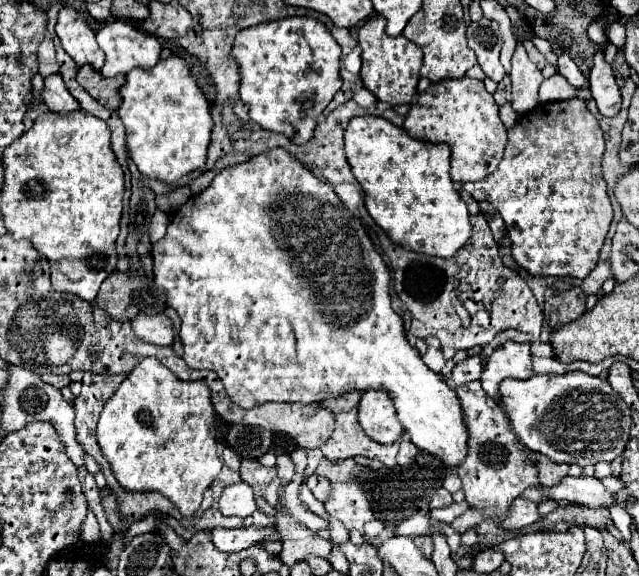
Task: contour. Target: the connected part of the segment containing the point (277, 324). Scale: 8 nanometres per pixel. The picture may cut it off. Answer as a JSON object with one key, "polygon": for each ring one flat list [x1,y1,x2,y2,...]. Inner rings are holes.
{"polygon":[[273,148,269,152,257,154,251,160,243,164,229,166,221,170,209,188,205,188,201,194,191,196,181,208,177,208,171,214,171,222,167,228,167,234,153,244,151,250,153,256,153,274,155,274,155,284,167,292,167,302,171,308,181,318,181,330,179,338,185,346,185,356,183,360,191,368,207,368,213,370,219,380,225,384,227,394,231,396,233,402,237,402,243,408,255,408,267,402,301,402,301,404,311,404,311,402,323,402,327,398,341,396,345,392,365,392,365,390,385,390,391,394,399,422,403,424,405,432,409,434,409,440,423,452,439,458,447,468,457,468,465,462,467,456,467,428,463,424,461,416,461,402,447,386,441,374,435,374,425,366,421,360,419,352,409,346,405,332,403,332,403,320,399,314,393,312,391,308,391,296,389,296,389,270,381,258,381,254,375,250,373,242,365,234,363,224,359,218,351,216,351,212,343,206,343,202,337,198,335,190,331,184,323,182,321,178,313,176,305,166,299,164,291,154,287,154,281,148]]}

